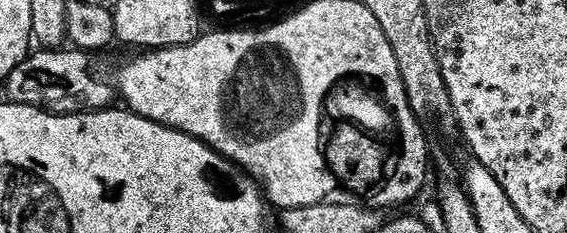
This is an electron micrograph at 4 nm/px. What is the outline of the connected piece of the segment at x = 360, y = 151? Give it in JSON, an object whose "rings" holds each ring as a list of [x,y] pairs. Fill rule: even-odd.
{"rings":[[[353,73],[353,79],[347,77],[347,83],[353,81],[353,91],[359,93],[359,99],[353,99],[349,105],[347,119],[341,121],[322,121],[318,128],[327,133],[324,138],[323,156],[333,176],[344,187],[346,192],[361,197],[372,194],[383,184],[388,176],[388,169],[396,162],[398,150],[398,127],[391,112],[384,104],[364,87],[363,80]]]}

